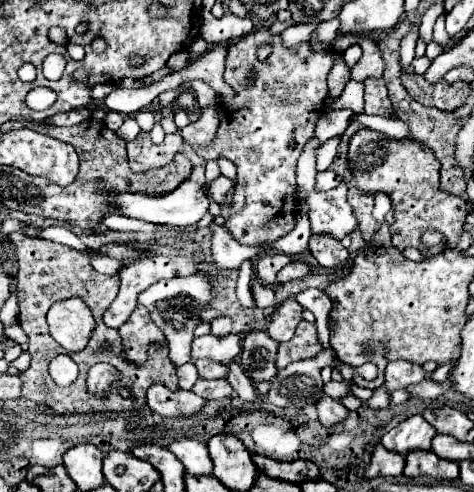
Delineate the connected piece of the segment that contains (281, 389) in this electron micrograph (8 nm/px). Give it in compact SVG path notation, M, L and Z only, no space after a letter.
M330 348L322 350L316 358L288 364L284 370L278 370L274 380L270 382L268 400L280 408L286 408L290 404L296 408L306 408L310 404L316 404L324 396L320 370L324 366L334 368L336 364L338 360Z

